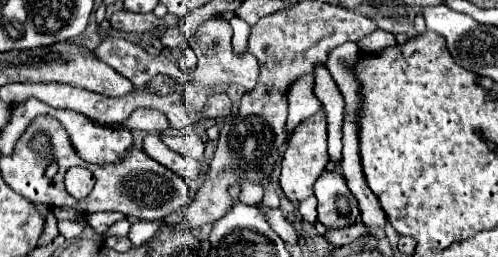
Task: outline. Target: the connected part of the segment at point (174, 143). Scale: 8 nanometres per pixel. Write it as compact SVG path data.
M175 134L171 138L167 136L161 136L165 140L165 144L173 150L177 150L179 154L183 156L193 156L197 160L203 160L203 150L205 150L205 144L199 140L199 136L195 134Z

